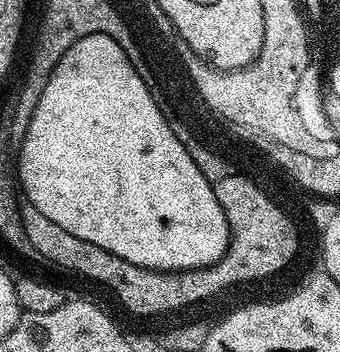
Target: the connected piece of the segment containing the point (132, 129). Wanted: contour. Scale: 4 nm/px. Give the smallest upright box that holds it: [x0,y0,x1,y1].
[17,35,231,272]

